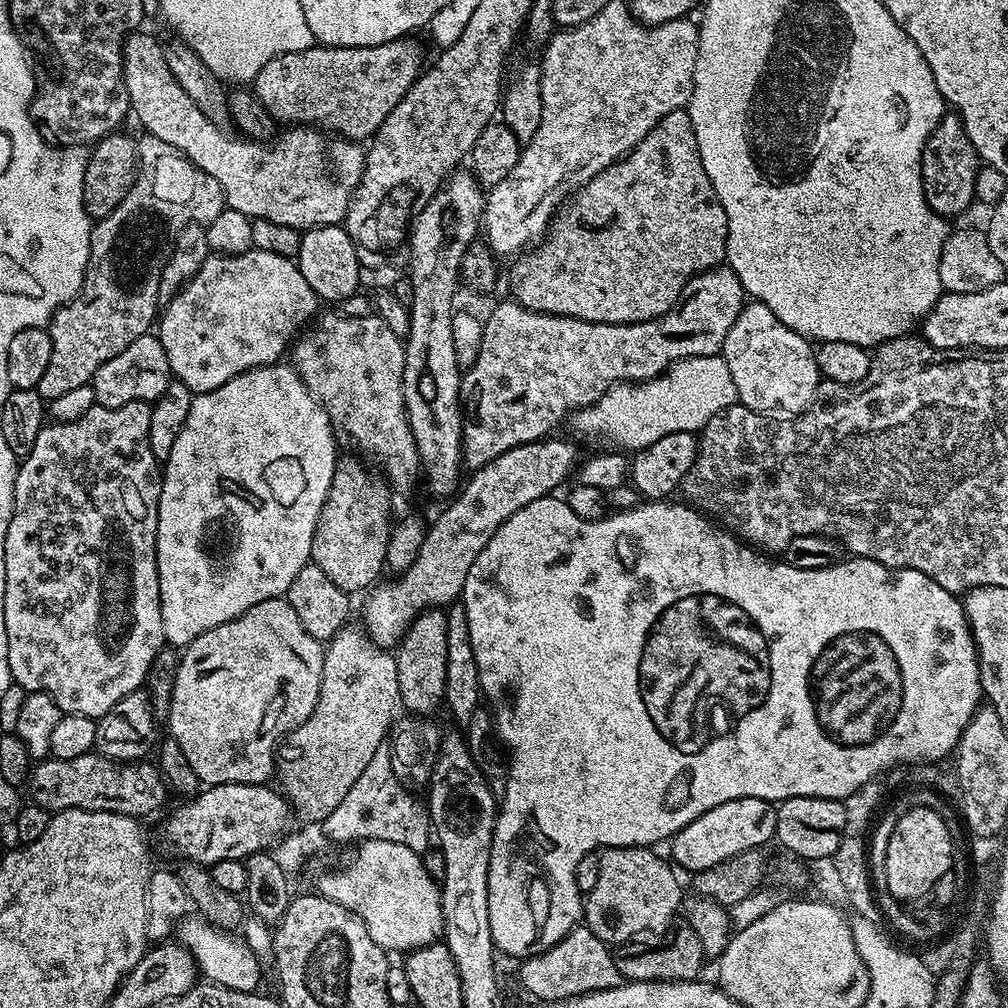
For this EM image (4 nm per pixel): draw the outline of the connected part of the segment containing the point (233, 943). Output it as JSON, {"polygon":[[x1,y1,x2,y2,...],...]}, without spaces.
{"polygon":[[188,914,176,925,174,936,178,943,196,959,199,975,205,981,239,992,255,992,261,987,259,985,262,977,260,966,250,946,239,935,217,928,215,924,205,920,199,914]]}

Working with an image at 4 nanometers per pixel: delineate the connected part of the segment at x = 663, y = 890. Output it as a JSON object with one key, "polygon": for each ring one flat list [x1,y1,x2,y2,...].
{"polygon":[[648,846,606,848,599,857,598,883,594,890,587,892,582,904,582,920,586,927,609,946,628,944,643,932,667,933,677,919,676,911,682,908,677,869]]}

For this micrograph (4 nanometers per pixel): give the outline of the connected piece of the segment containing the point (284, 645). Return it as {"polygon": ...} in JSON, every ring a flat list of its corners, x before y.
{"polygon":[[277,598,258,602,258,606,250,606,238,618,230,622,222,622,210,630,206,630,198,638,194,638,183,649,176,665,176,677,174,678,174,690,172,691,172,701,170,710,166,717,166,723,170,731,171,739,182,746,182,754,186,754,186,759,190,761,190,766,194,774,198,774,201,785,211,786,214,784,268,784,274,776,274,757,278,752,278,745,282,738,294,731,314,710,318,702,318,694,322,686,322,666,324,665,325,645,316,640,298,622,298,614,294,614,294,606,290,606,287,599]]}

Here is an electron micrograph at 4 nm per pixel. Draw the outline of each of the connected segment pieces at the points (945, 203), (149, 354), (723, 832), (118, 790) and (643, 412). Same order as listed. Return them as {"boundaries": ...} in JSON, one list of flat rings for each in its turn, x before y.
{"boundaries":[[[945,111,936,129,930,134,922,150,920,173,924,183,924,197,933,212,945,218,960,216,976,200,976,175,982,161,964,129,964,123,955,112]],[[149,334,134,338,122,354,114,354,92,376,92,389,96,395,96,402,102,408,117,408,126,406,126,402,138,402,147,400,155,402,164,393,166,386,174,383,174,377,170,370,170,362,166,358,166,350,162,350,162,342,159,335]],[[734,798,730,802,722,802,722,806,714,806,714,810,706,810,694,822,690,822,670,841,672,847,671,859,681,869,693,874,725,862,743,851,763,849,767,840,777,835,776,827,777,805,771,800,762,798]],[[95,751,69,760,45,758,33,767,26,781,26,789,32,795,29,796,31,803,47,808,53,814,64,812,67,808,81,808,145,818,151,812,158,811,164,799,170,796,159,767,148,763,112,760]],[[723,355,686,356,683,360,677,360,668,371,652,380,612,385,587,408,578,408,571,413,570,424,572,420,573,426,584,436,605,436,612,443,609,445,617,449,639,450,658,442,658,438,666,438,666,434,695,433,704,428,706,422,714,418,714,414,731,408,735,403,737,403,737,398,734,378,730,378,730,366,726,366]]]}

